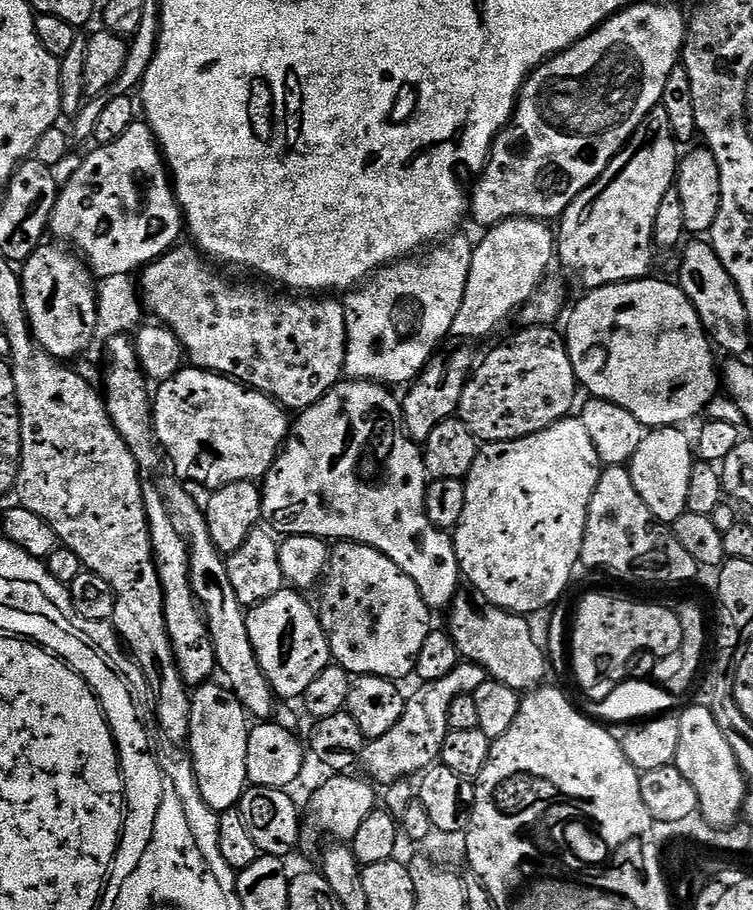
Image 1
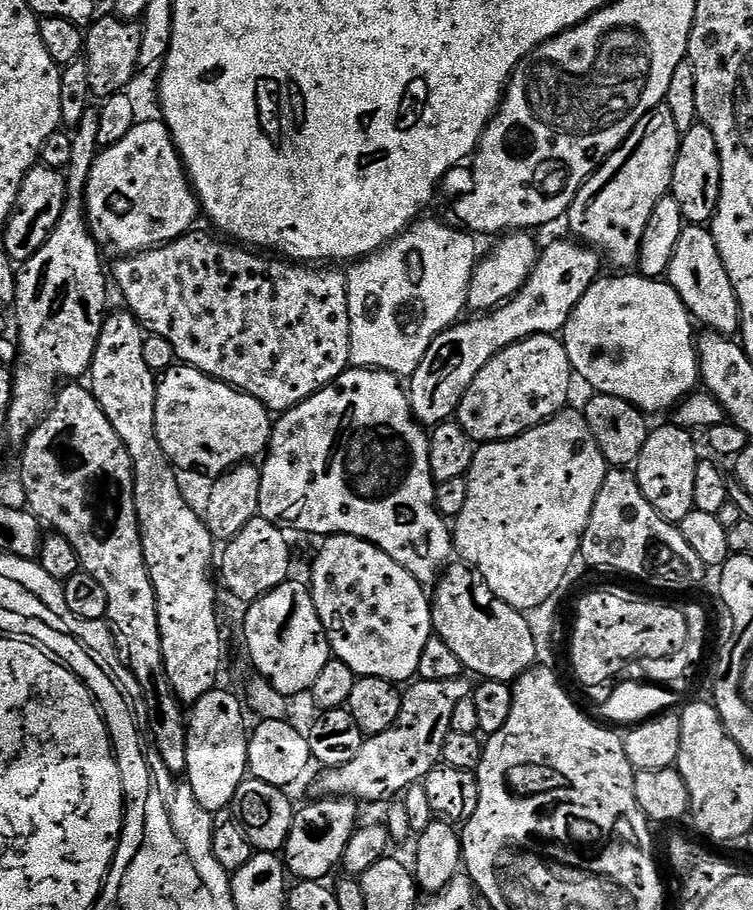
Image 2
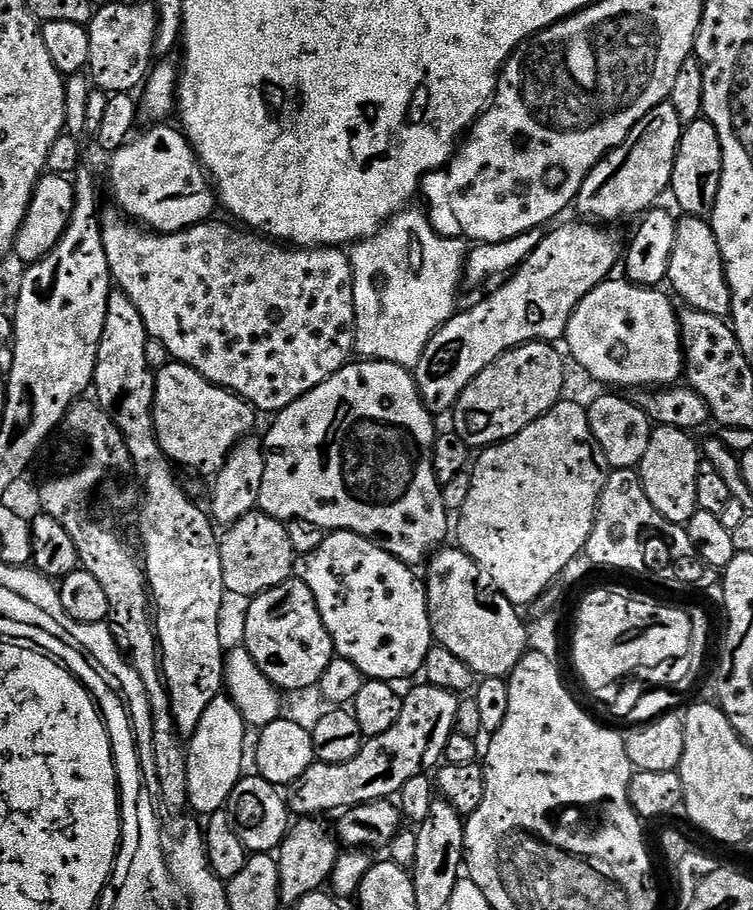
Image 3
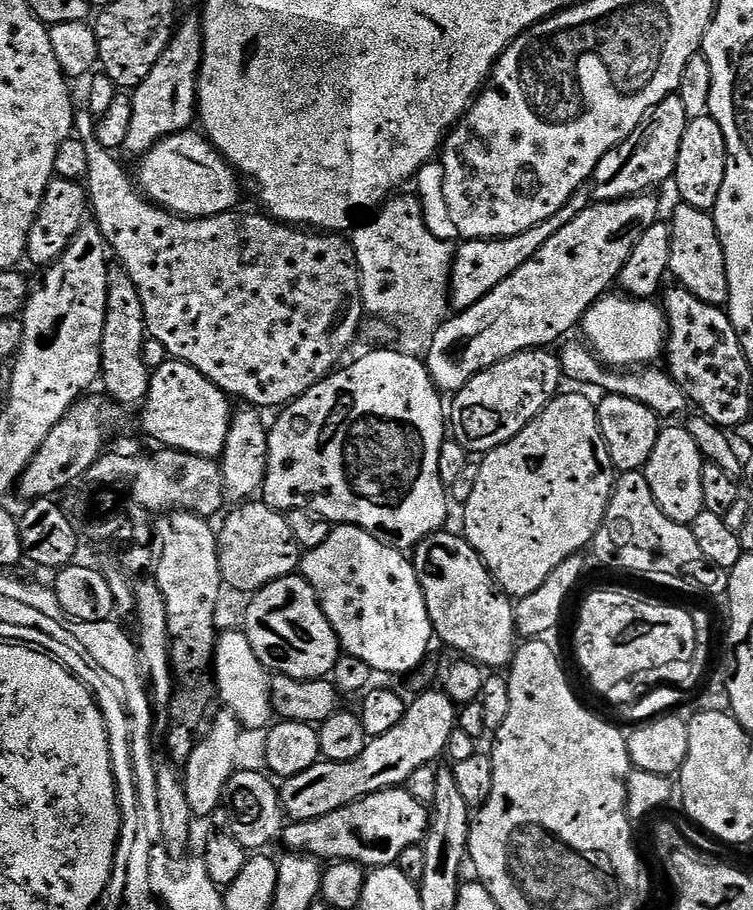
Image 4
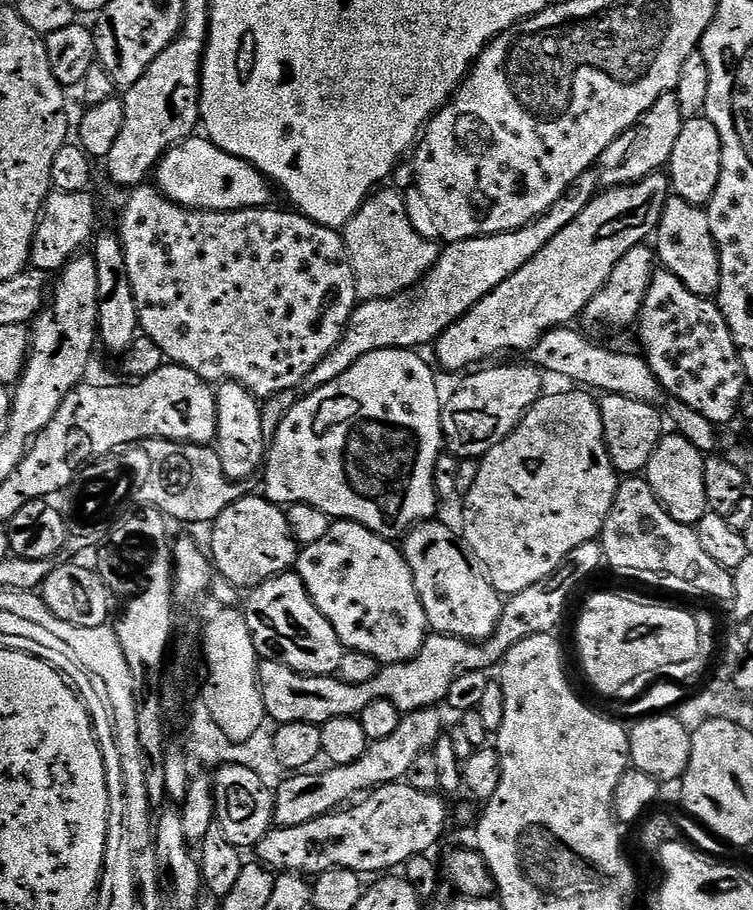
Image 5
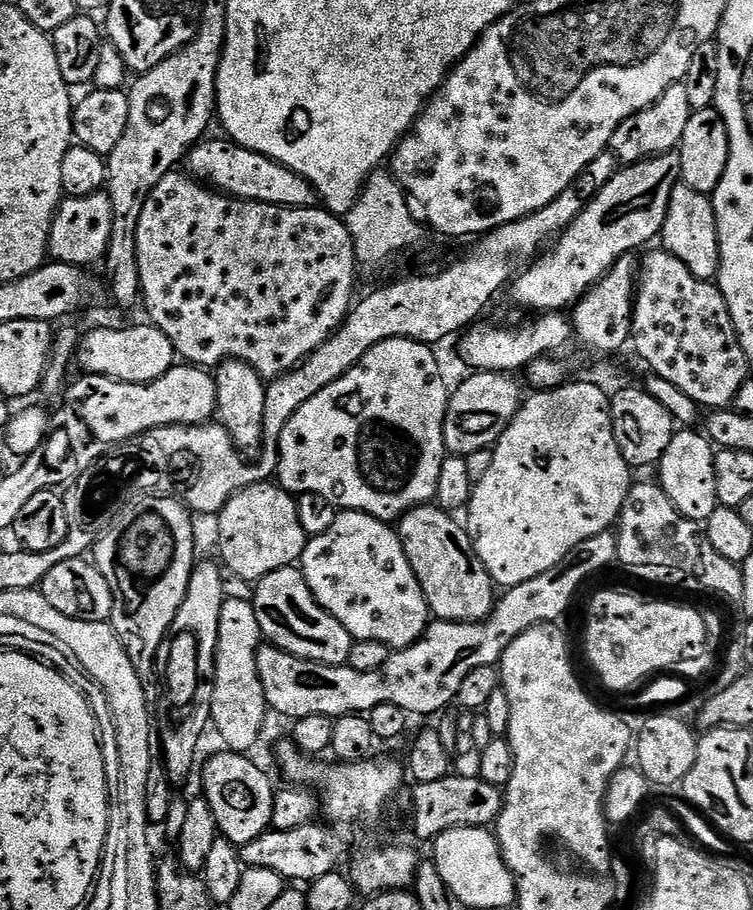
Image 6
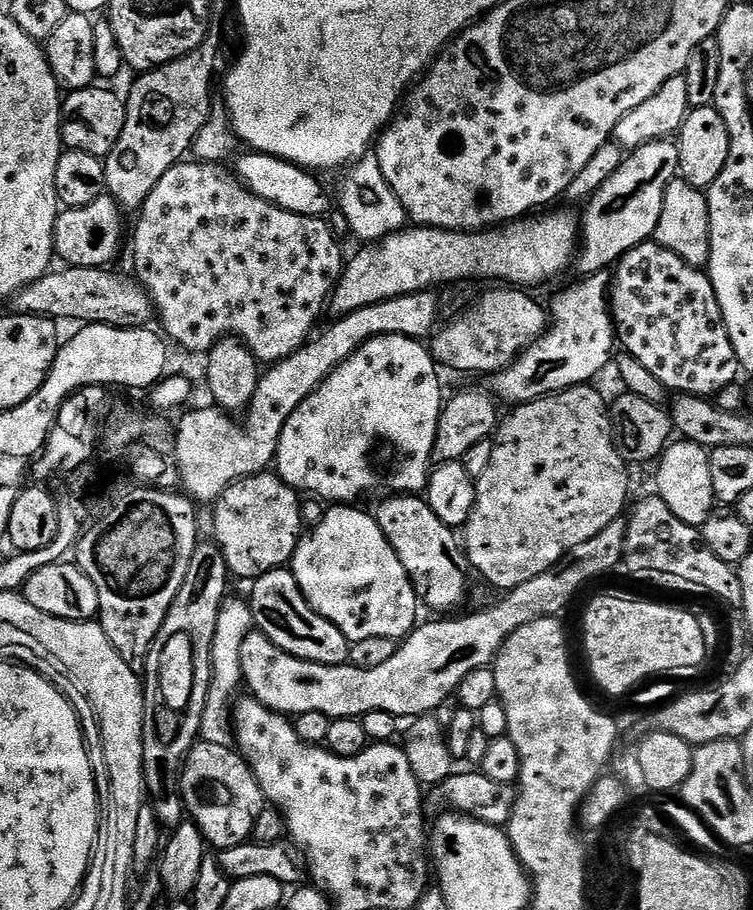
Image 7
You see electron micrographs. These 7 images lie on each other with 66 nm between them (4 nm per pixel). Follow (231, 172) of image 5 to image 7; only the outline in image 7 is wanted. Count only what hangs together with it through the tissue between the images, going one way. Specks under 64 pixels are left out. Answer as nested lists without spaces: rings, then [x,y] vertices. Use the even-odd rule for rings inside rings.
[[[248,150],[245,153],[245,156],[237,155],[235,157],[237,160],[234,172],[250,191],[258,194],[258,198],[266,198],[266,202],[270,202],[282,210],[290,210],[294,214],[303,216],[324,218],[333,211],[334,200],[328,197],[328,192],[324,189],[323,182],[320,181],[323,179],[315,171],[299,168],[298,165],[292,164],[288,160],[271,156],[269,152]]]

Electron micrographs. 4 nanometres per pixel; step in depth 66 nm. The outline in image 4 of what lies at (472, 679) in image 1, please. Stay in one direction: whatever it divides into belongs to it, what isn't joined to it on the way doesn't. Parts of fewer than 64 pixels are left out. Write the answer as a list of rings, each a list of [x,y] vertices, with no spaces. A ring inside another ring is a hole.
[[[442,691],[424,692],[405,707],[402,722],[394,730],[386,730],[386,734],[371,737],[358,758],[341,764],[324,760],[310,766],[310,770],[302,770],[302,774],[287,777],[278,788],[283,815],[292,822],[313,820],[378,790],[407,785],[414,770],[445,755],[450,736],[457,728],[457,705]]]

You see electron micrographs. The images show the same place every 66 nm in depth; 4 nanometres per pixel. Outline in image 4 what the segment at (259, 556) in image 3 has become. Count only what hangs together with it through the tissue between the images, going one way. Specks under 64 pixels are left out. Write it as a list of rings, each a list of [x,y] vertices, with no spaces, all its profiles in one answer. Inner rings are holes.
[[[244,502],[241,503],[239,506],[233,508],[236,509],[234,509],[233,512],[225,518],[224,525],[219,525],[218,528],[218,551],[220,553],[221,581],[223,581],[223,583],[227,585],[227,587],[229,584],[229,586],[232,587],[233,590],[236,592],[248,592],[247,594],[255,594],[259,592],[261,588],[265,588],[270,582],[274,582],[275,580],[277,580],[278,578],[282,578],[283,576],[293,575],[293,573],[295,573],[300,567],[302,548],[299,548],[299,546],[296,545],[296,536],[294,533],[292,533],[291,526],[288,525],[289,517],[283,512],[276,512],[275,510],[273,510],[272,507],[270,507],[270,505],[265,504],[263,502]]]

